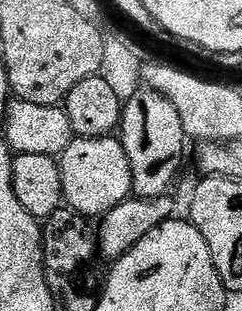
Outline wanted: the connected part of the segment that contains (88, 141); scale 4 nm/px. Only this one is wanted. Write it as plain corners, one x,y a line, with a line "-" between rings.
75,137
60,155
62,196
65,205
78,214
101,216
131,197
134,181
128,156
117,137

